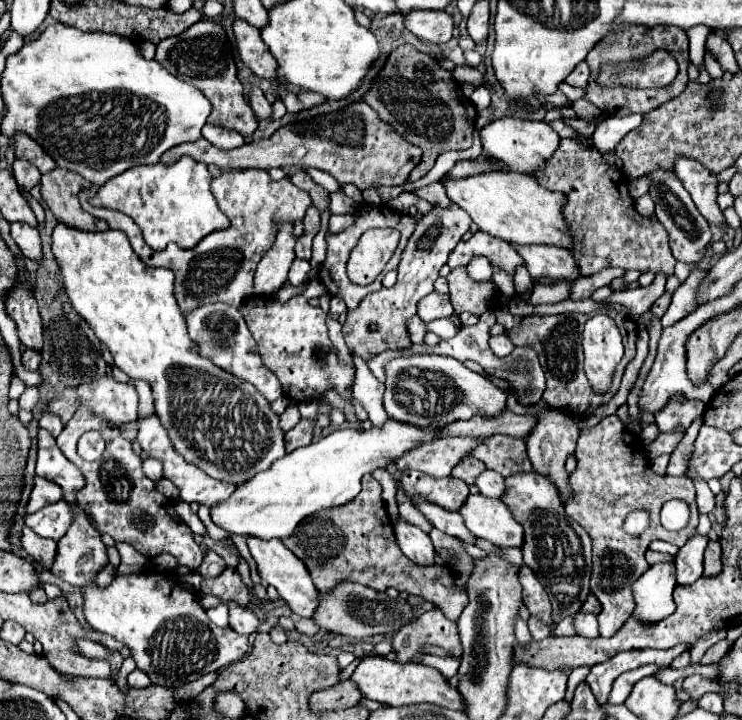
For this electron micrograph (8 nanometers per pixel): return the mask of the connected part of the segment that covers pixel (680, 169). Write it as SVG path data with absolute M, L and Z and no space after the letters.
M678 157L674 161L674 171L678 179L684 183L684 189L692 195L692 201L696 203L698 211L706 217L708 223L724 223L722 211L716 203L716 175L706 171L698 161L690 157Z

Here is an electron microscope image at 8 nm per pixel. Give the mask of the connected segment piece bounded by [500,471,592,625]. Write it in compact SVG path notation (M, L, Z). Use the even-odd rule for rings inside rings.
M530 471L510 475L504 481L506 491L500 499L510 509L514 519L524 527L524 565L528 565L546 587L554 607L552 619L554 625L558 625L564 617L578 613L590 593L588 581L592 569L592 539L574 519L564 513L560 493L546 475Z

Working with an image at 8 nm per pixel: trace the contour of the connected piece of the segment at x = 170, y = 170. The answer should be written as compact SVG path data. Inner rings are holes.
M182 155L174 165L138 165L116 175L98 189L94 197L96 201L92 203L132 217L140 227L144 241L156 251L162 251L168 243L178 243L182 249L190 249L210 231L230 225L210 191L210 181L212 175L204 163L194 161L190 155Z

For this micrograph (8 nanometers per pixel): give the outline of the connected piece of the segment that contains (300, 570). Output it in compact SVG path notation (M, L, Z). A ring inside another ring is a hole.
M246 537L246 543L248 543L248 549L258 565L258 573L262 577L262 581L266 585L272 585L276 587L280 599L284 599L290 609L300 615L300 617L312 617L314 613L314 607L318 605L318 589L314 587L312 579L310 579L310 573L306 571L304 563L298 561L296 555L292 555L292 551L280 541L280 539L260 539L260 537Z

